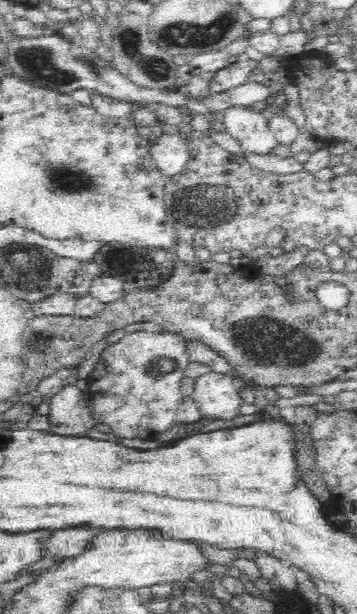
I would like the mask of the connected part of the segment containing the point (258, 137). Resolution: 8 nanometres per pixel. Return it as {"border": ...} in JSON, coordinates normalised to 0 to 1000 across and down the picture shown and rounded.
{"border":[[[650,174],[625,189],[633,217],[672,236],[675,246],[751,252],[782,235],[731,184],[686,174]]]}

